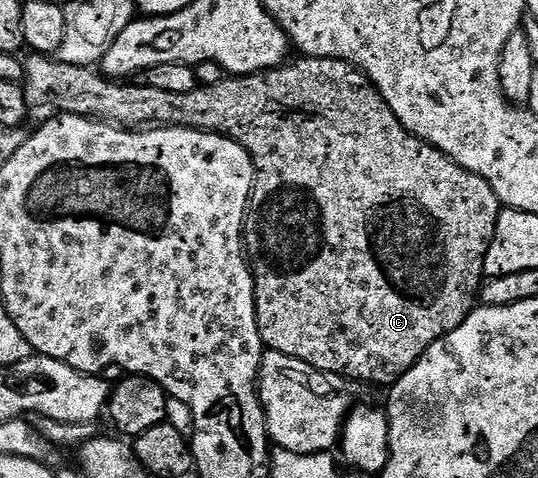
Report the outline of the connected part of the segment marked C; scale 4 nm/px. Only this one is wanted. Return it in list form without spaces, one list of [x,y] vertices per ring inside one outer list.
[[[31,54],[28,57],[23,60],[21,85],[28,105],[55,108],[51,110],[59,114],[85,116],[128,130],[155,125],[217,132],[220,136],[237,141],[249,153],[255,167],[255,185],[251,191],[251,199],[247,202],[247,219],[243,222],[243,246],[255,279],[255,313],[259,333],[270,351],[289,354],[301,362],[309,362],[309,366],[317,370],[344,376],[346,380],[356,381],[363,386],[390,386],[422,358],[425,350],[429,350],[433,342],[457,330],[457,326],[461,326],[461,322],[465,322],[465,318],[476,307],[477,297],[485,280],[485,254],[493,242],[497,218],[501,211],[497,194],[493,194],[493,186],[489,186],[485,178],[462,168],[459,163],[449,159],[433,145],[417,139],[396,118],[393,110],[383,100],[379,89],[374,87],[354,64],[349,64],[346,60],[321,60],[317,56],[309,56],[295,61],[292,59],[277,68],[268,68],[265,72],[231,76],[217,82],[217,86],[197,86],[189,94],[169,94],[169,90],[148,88],[138,83],[131,84],[135,82],[112,82],[94,67],[69,66],[58,58],[48,58],[43,54]]]

